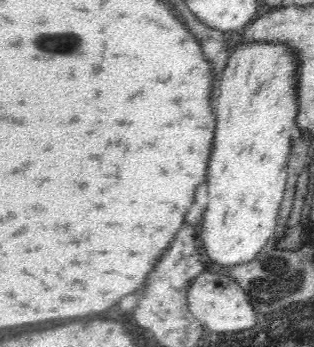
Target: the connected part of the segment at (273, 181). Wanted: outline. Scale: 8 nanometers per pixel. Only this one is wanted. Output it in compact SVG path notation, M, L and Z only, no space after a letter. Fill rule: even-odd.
M252 41L251 43L237 43L234 45L230 54L230 60L222 72L220 78L220 92L218 92L218 108L216 108L216 134L214 134L214 150L208 162L208 196L210 196L210 204L208 210L204 214L202 220L202 242L206 248L206 254L212 258L212 262L216 264L242 264L254 260L267 245L267 243L275 236L278 230L278 208L280 204L284 204L283 198L285 194L287 182L287 162L290 158L290 146L296 135L296 114L298 114L298 55L294 47L288 47L286 43L276 41L273 43L264 43L264 41Z

